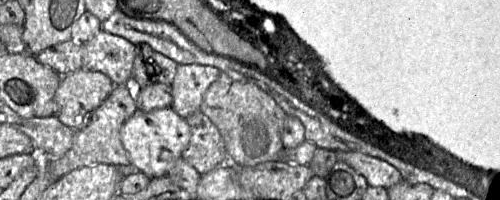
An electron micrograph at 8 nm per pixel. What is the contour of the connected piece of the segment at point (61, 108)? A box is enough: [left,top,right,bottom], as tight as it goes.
[54,68,114,131]

